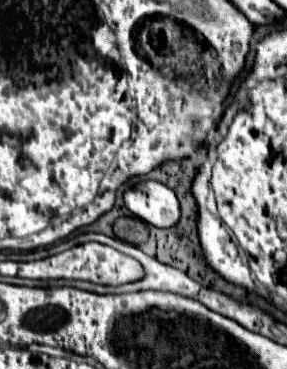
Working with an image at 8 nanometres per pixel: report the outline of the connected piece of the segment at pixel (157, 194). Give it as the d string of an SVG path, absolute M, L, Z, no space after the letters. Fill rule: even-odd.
M141 181L123 195L127 209L141 221L169 229L179 223L181 209L175 193L157 181Z

